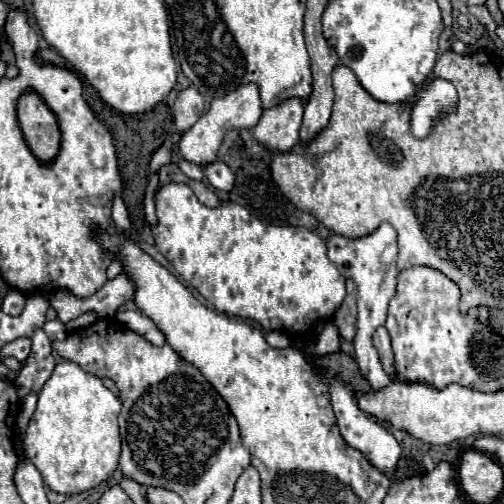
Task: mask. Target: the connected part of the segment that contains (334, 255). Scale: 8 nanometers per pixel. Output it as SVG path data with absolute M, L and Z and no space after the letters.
M382 223L372 235L360 237L360 239L348 239L342 235L332 235L328 239L328 259L338 267L338 271L344 277L352 277L358 287L358 333L354 339L356 347L356 363L364 379L370 383L372 391L384 389L392 379L384 373L382 363L378 359L378 353L372 345L372 333L376 327L384 325L388 301L396 293L396 281L398 281L398 269L396 269L396 255L398 255L398 243L396 243L396 231L390 223Z

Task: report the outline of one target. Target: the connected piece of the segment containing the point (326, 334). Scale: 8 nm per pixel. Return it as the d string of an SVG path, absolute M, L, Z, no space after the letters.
M326 323L322 333L318 335L318 341L314 345L314 351L318 355L328 355L340 351L340 331L334 323Z

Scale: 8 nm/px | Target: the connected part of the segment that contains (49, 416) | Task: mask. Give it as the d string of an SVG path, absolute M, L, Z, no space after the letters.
M62 361L54 367L54 373L38 393L38 405L24 437L24 453L54 493L74 495L88 491L118 469L120 409L120 399L96 375L82 371L72 361Z

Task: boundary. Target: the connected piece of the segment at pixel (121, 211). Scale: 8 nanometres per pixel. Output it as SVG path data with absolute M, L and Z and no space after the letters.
M116 195L112 199L112 221L116 223L116 227L120 231L124 231L126 235L130 235L130 219L128 219L128 211L126 211L126 205L122 201L120 195Z

